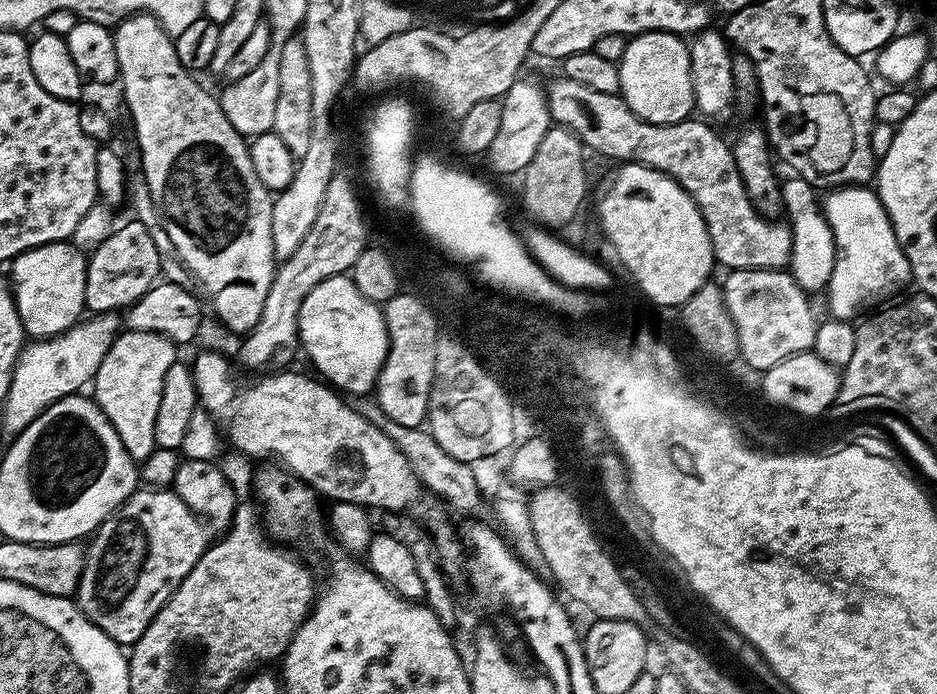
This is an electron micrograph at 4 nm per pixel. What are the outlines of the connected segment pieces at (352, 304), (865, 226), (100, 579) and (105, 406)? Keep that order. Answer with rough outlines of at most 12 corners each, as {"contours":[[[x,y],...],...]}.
{"contours":[[[351,275],[298,314],[302,352],[333,389],[367,396],[386,362],[381,305]],[[871,187],[822,200],[833,320],[899,297],[912,271]],[[175,490],[133,492],[96,529],[76,605],[131,646],[210,529]],[[124,330],[96,371],[96,405],[126,454],[157,451],[162,334]]]}

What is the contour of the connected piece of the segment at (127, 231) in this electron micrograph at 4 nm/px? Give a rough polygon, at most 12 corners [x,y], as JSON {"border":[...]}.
{"border":[[135,218],[91,251],[84,307],[125,309],[161,279]]}

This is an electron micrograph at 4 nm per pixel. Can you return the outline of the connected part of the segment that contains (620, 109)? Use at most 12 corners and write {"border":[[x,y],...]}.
{"border":[[557,75],[552,124],[666,174],[696,203],[716,264],[780,270],[791,230],[760,216],[729,141],[655,124]]}

